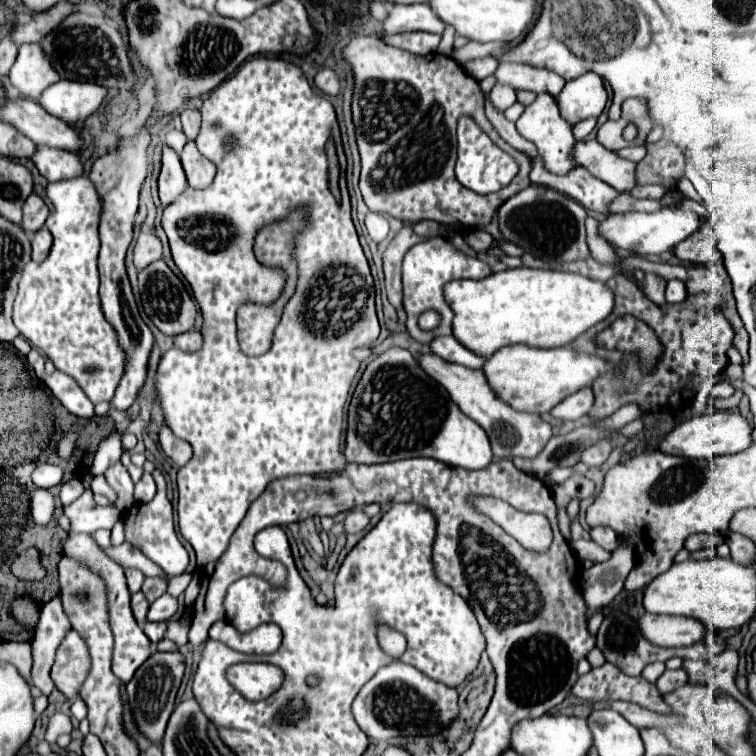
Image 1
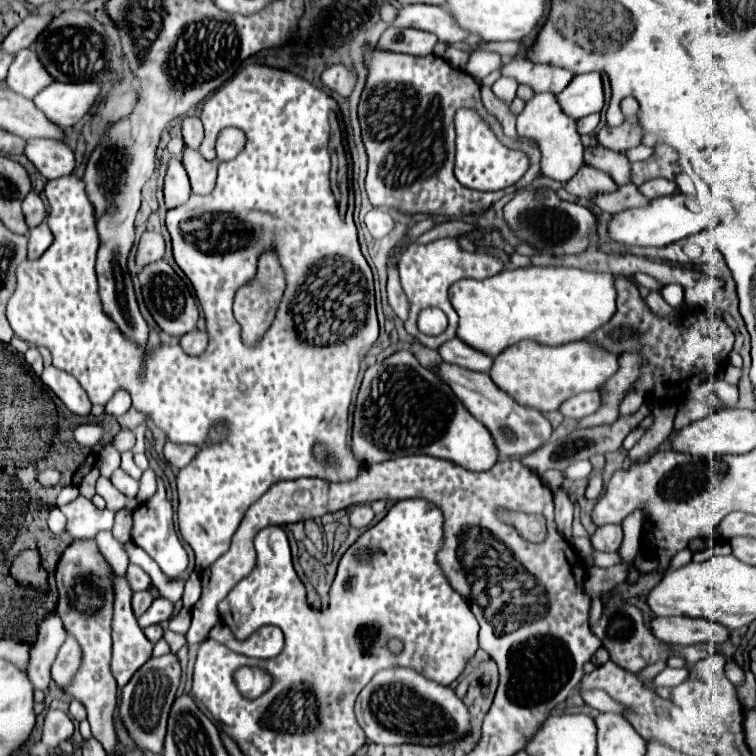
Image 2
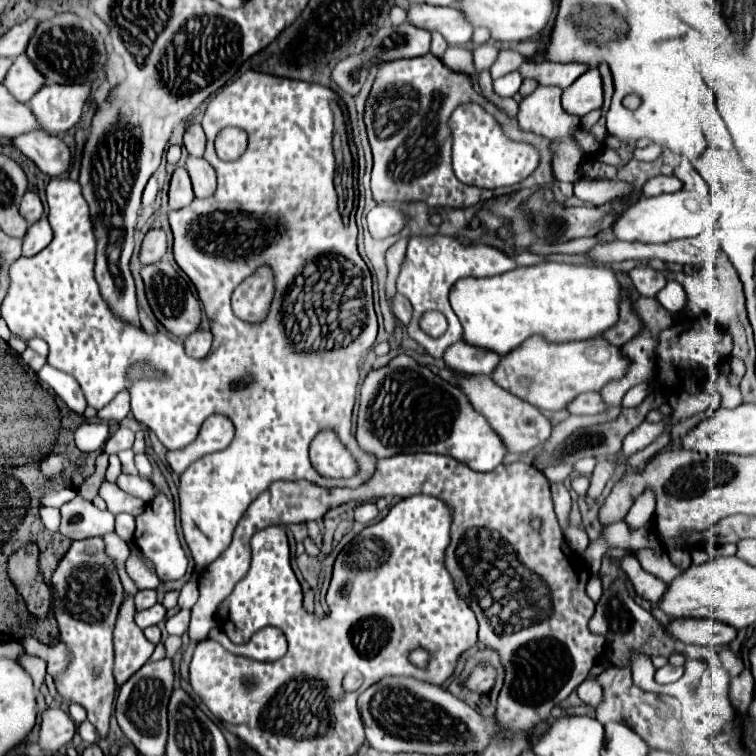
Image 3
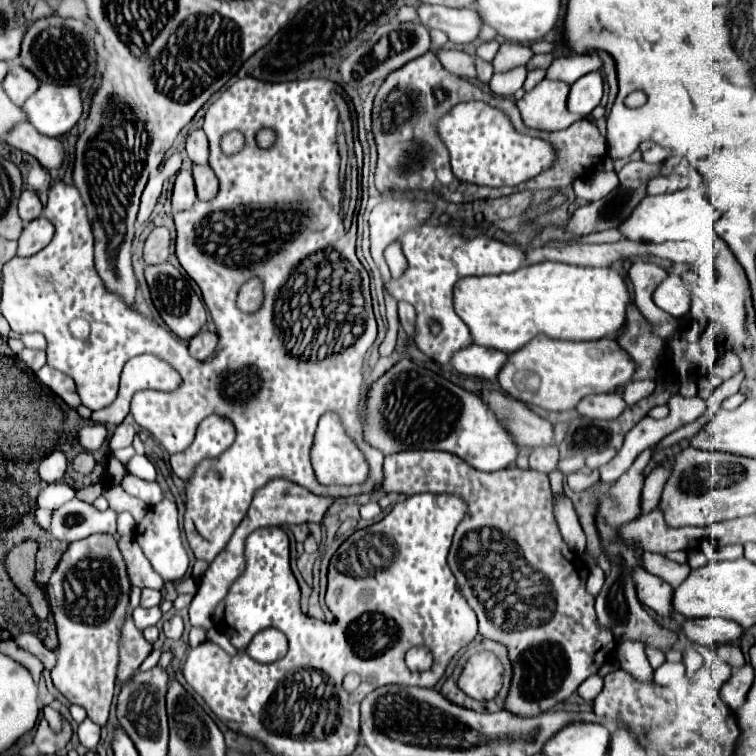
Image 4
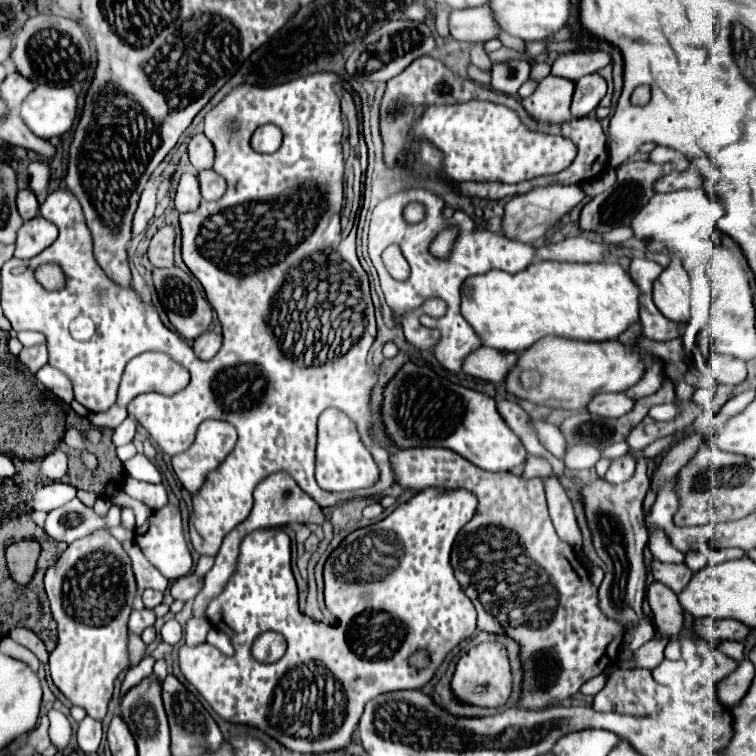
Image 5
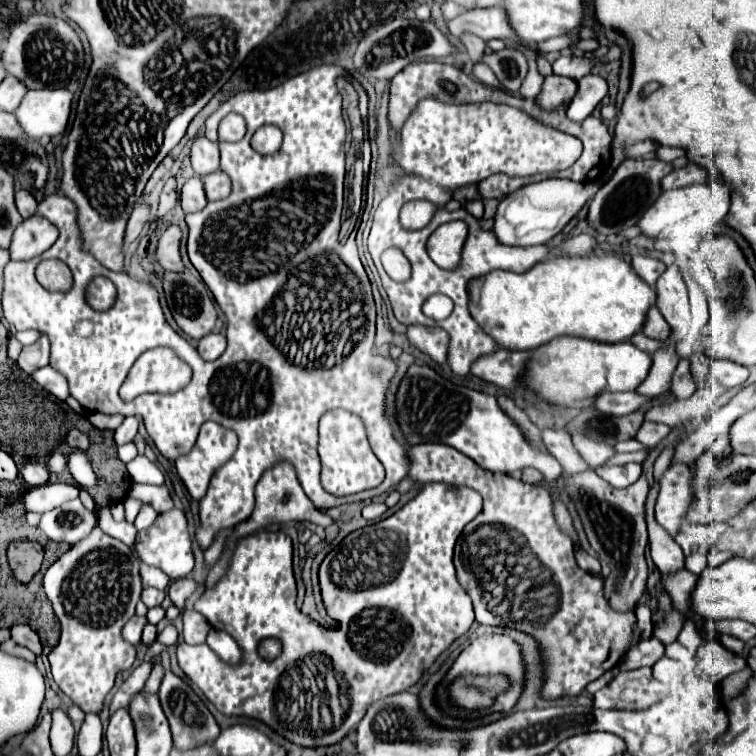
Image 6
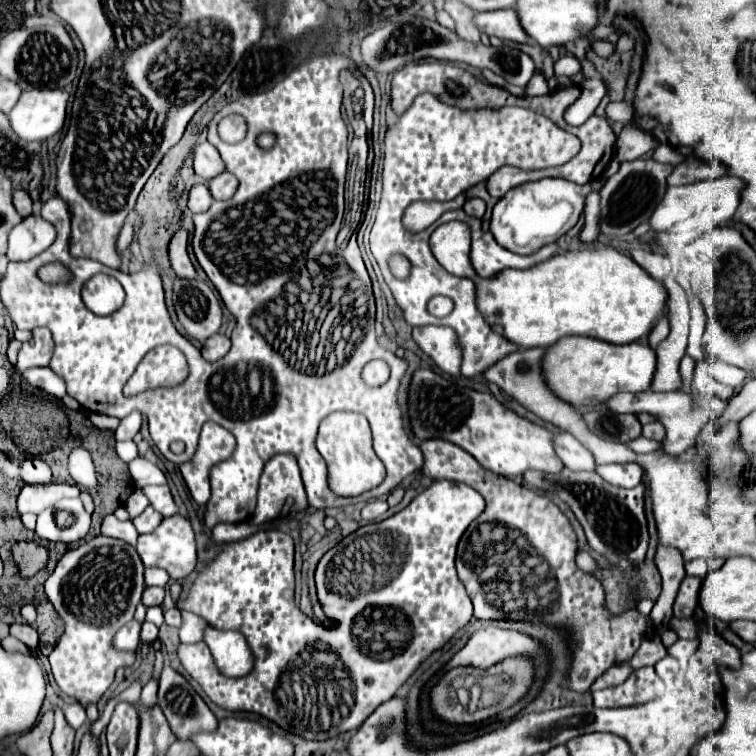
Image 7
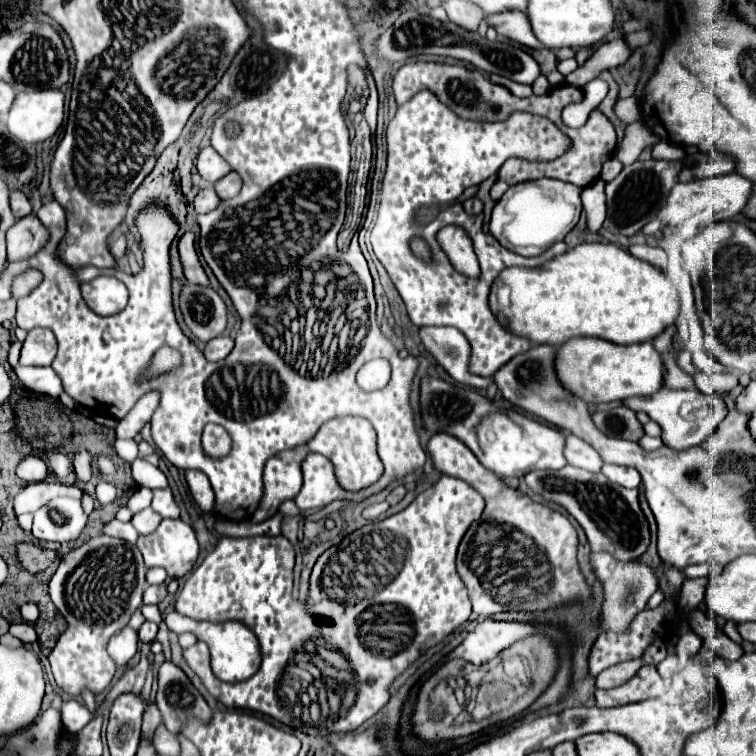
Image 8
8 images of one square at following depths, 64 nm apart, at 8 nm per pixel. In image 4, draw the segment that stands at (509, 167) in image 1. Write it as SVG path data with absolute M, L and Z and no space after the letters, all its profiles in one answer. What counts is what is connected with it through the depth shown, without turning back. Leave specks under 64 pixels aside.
M486 102L456 104L436 122L436 130L450 152L454 176L472 184L518 186L552 168L560 156L550 142L518 132L506 112Z

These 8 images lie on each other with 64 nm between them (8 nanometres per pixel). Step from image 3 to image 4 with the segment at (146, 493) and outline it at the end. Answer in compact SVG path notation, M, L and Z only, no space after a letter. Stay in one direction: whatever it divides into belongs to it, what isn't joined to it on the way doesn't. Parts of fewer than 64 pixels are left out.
M126 474L120 486L122 486L128 494L144 500L148 506L160 504L160 500L164 498L162 488L158 486L158 482L146 482L146 480L140 480L140 478L132 476L132 474Z

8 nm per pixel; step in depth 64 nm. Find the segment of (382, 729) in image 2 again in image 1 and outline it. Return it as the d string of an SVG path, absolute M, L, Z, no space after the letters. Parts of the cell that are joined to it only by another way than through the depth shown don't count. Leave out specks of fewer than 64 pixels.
M400 660L380 668L360 690L352 704L358 726L370 740L390 740L396 736L432 736L440 734L460 714L458 692L440 682L430 680L414 666L402 664Z

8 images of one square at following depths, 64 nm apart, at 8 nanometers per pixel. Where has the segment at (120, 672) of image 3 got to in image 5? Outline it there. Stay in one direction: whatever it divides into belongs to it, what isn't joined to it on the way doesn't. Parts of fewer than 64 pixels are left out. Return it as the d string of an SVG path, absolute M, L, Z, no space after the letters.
M130 636L130 666L138 664L144 656L144 650L146 650L146 644L142 642L140 636Z

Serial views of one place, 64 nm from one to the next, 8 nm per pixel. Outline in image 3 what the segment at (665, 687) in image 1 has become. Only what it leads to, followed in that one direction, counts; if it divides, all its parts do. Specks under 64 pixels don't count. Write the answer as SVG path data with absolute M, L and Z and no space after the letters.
M666 664L666 666L662 666L662 668L656 670L656 682L658 684L670 684L670 682L676 682L682 674L684 674L684 668L682 666Z

